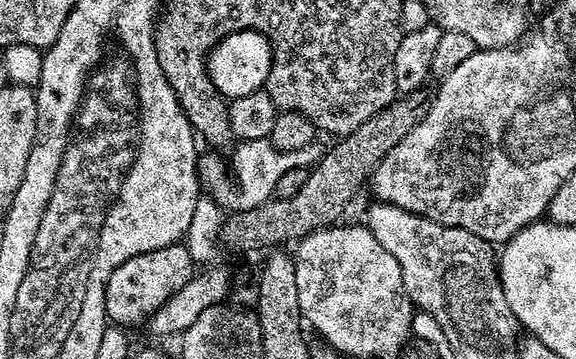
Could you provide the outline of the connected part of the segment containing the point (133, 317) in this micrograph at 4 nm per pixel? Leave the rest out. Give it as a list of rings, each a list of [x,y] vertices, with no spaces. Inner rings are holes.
[[[177,242],[153,252],[143,252],[118,266],[108,275],[104,287],[104,315],[113,325],[129,326],[152,319],[167,300],[174,298],[194,275],[194,263],[187,247]]]

